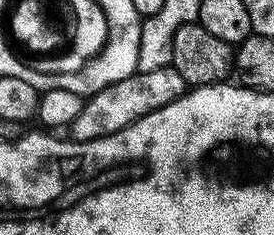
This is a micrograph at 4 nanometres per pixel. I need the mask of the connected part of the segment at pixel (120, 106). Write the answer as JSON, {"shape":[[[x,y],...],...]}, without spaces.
{"shape":[[[170,67],[132,73],[127,79],[92,94],[82,104],[79,115],[75,115],[75,119],[67,127],[68,136],[74,141],[94,141],[106,137],[143,119],[143,115],[151,115],[151,111],[159,111],[159,107],[167,107],[167,103],[179,99],[186,91],[185,80],[178,69]]]}

